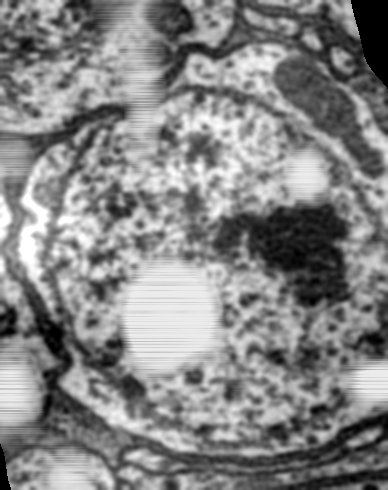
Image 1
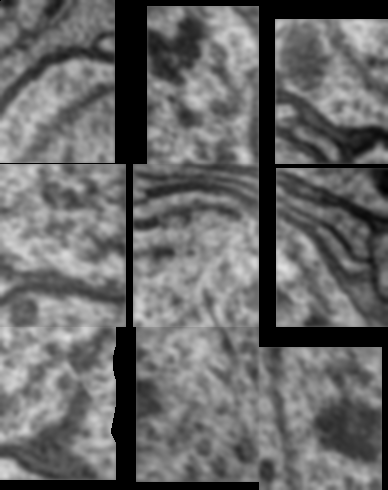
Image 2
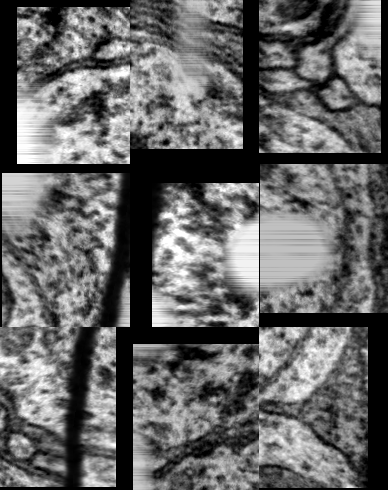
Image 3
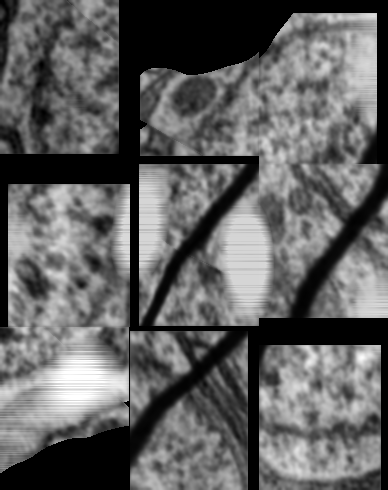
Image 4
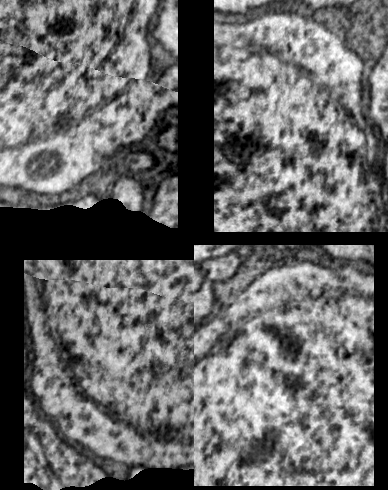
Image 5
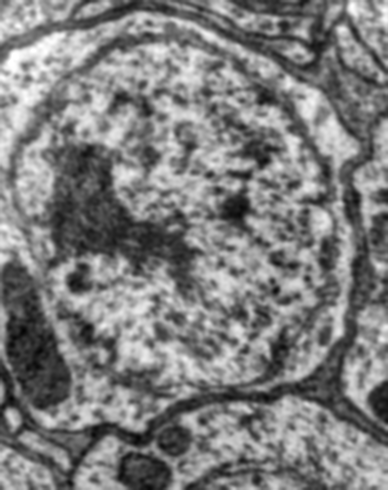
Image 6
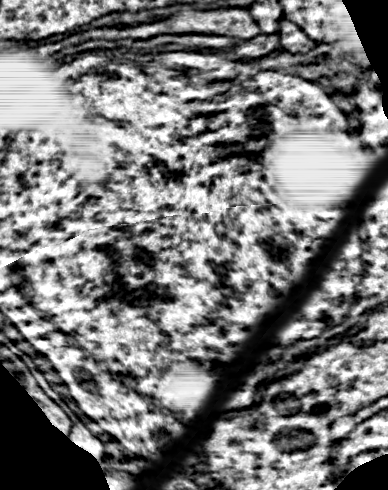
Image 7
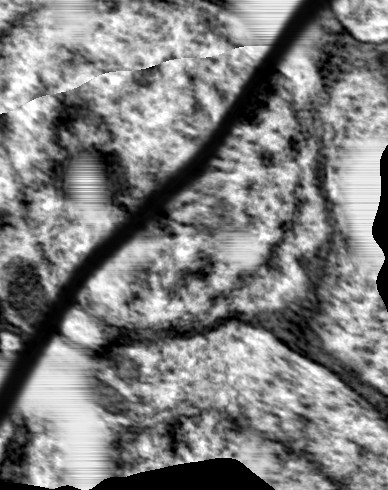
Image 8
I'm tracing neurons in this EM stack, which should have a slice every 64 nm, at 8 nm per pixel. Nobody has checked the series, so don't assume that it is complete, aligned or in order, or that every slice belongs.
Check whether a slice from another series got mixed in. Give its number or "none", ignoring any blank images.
none

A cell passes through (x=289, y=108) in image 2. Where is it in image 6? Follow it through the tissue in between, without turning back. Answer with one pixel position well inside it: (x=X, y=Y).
(x=14, y=422)

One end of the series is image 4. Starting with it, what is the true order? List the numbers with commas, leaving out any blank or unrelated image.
4, 3, 5, 7, 2, 8, 1, 6

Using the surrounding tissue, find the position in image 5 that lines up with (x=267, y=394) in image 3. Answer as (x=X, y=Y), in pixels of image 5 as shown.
(x=355, y=98)

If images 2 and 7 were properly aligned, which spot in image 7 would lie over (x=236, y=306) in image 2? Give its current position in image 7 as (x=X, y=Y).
(x=186, y=145)

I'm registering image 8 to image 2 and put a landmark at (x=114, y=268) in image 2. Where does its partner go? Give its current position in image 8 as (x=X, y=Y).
(x=195, y=297)

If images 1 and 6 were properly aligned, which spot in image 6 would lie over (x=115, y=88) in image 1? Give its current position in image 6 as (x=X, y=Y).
(x=232, y=420)

